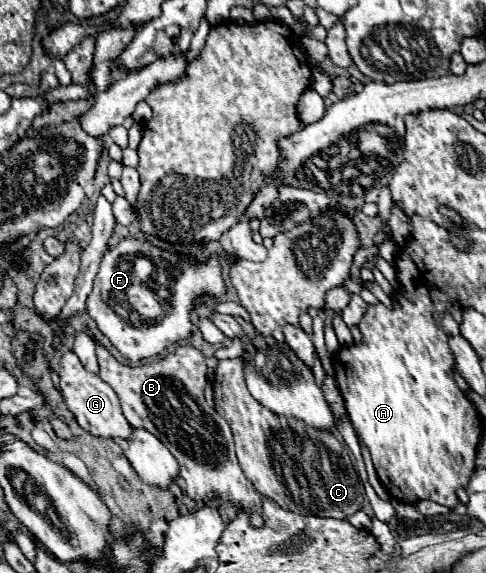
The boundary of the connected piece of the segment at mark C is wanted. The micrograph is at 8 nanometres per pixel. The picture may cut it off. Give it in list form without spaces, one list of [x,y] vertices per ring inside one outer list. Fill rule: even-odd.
[[[242,357],[224,359],[218,363],[216,377],[214,377],[214,401],[216,401],[218,415],[224,417],[232,429],[238,461],[246,477],[252,481],[252,485],[256,487],[260,495],[276,501],[282,509],[288,509],[298,515],[348,519],[358,509],[362,509],[364,499],[362,499],[360,479],[358,479],[358,473],[354,471],[354,465],[344,445],[330,431],[310,427],[300,419],[276,415],[268,411],[262,403],[256,403],[256,399],[252,399],[246,387],[246,381],[244,381],[244,359]]]

